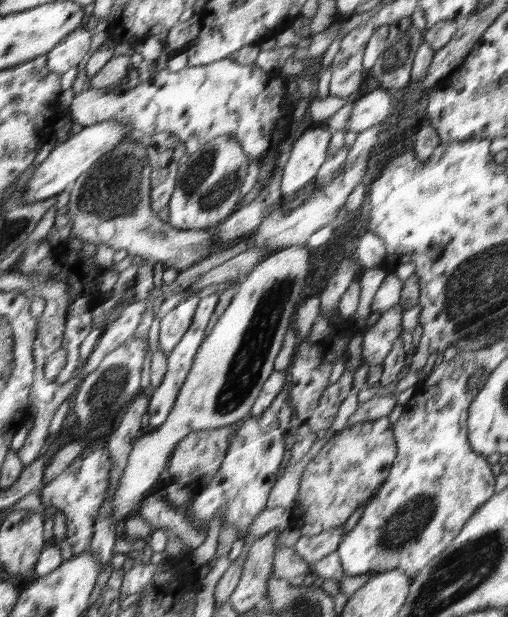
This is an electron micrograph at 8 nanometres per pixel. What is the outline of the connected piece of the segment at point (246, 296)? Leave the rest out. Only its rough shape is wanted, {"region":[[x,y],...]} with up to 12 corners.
{"region":[[306,244],[238,281],[167,420],[133,442],[116,527],[176,445],[252,412],[309,273]]}

